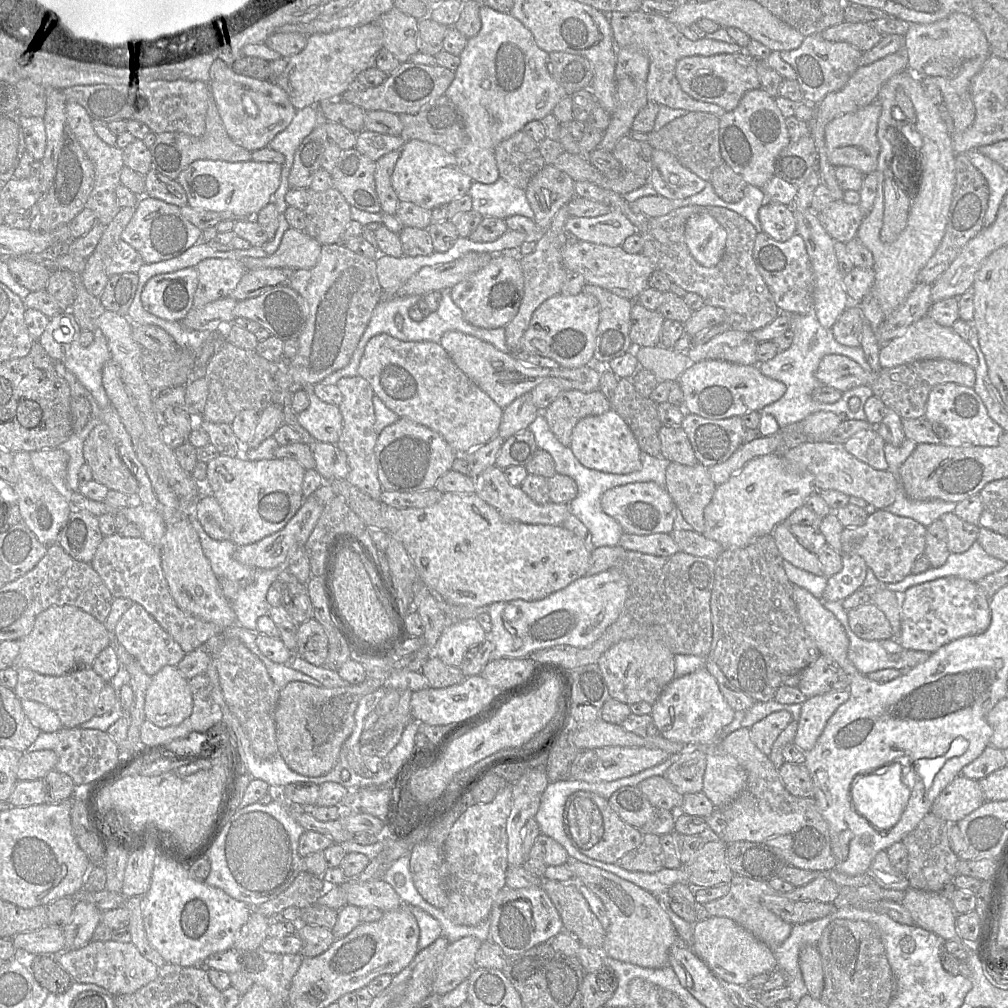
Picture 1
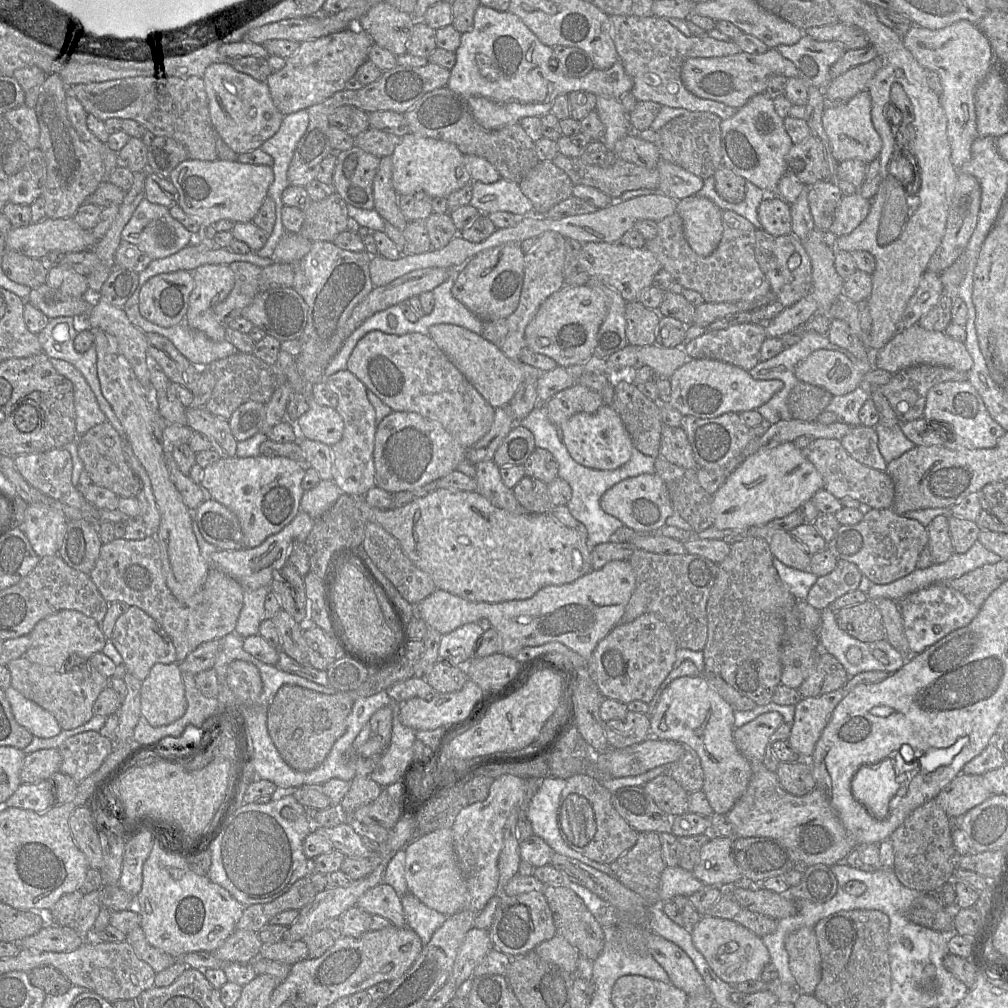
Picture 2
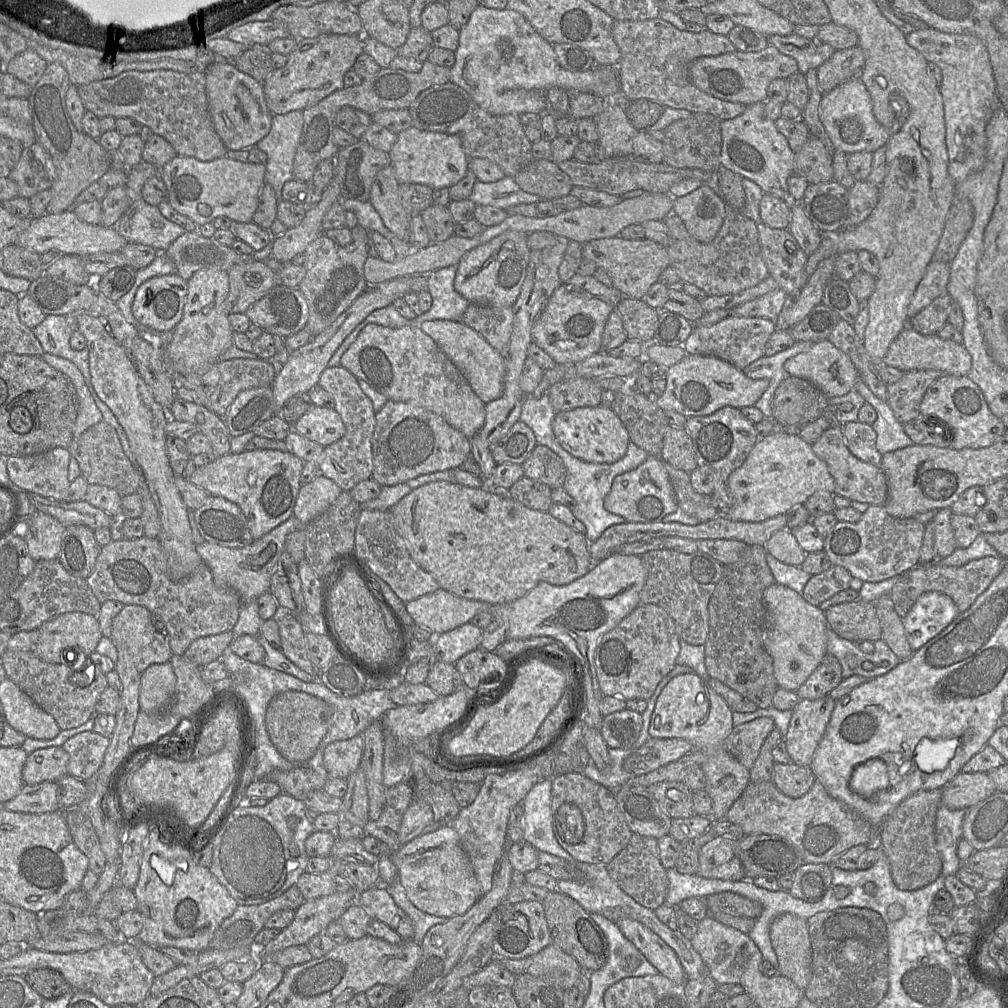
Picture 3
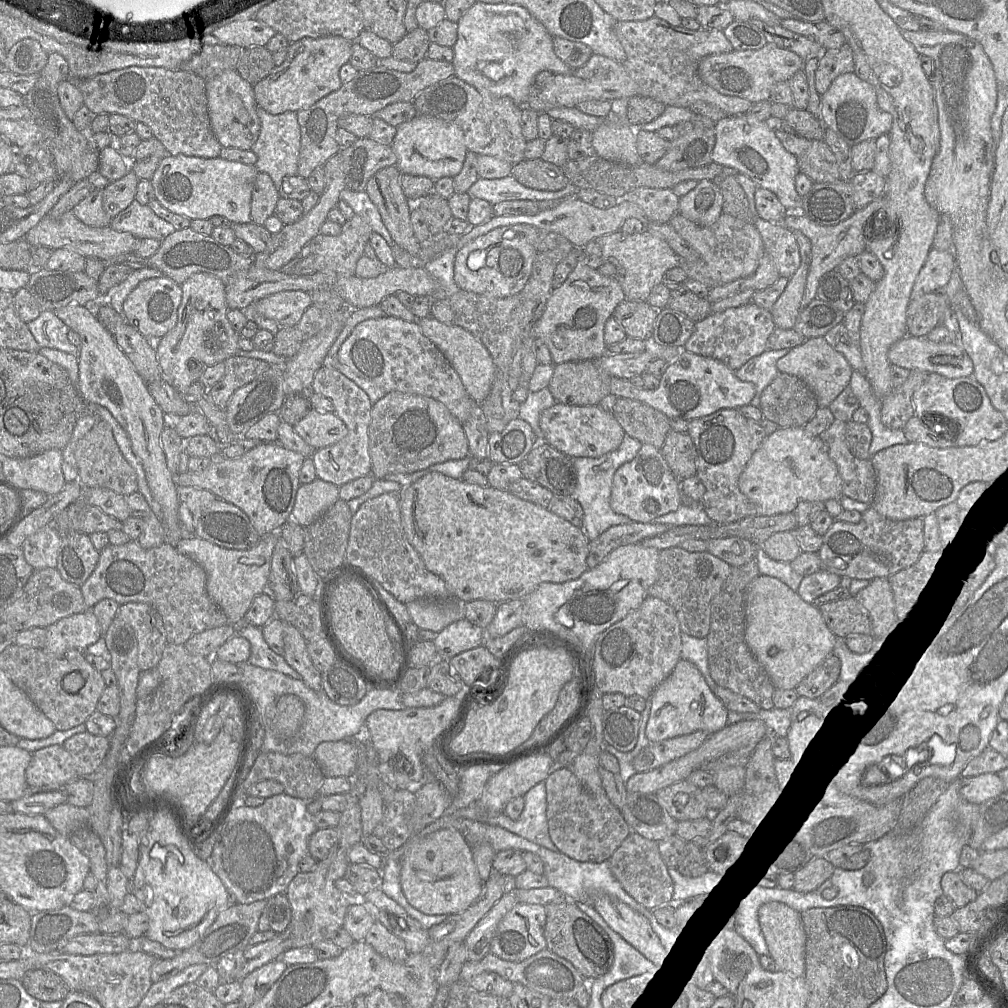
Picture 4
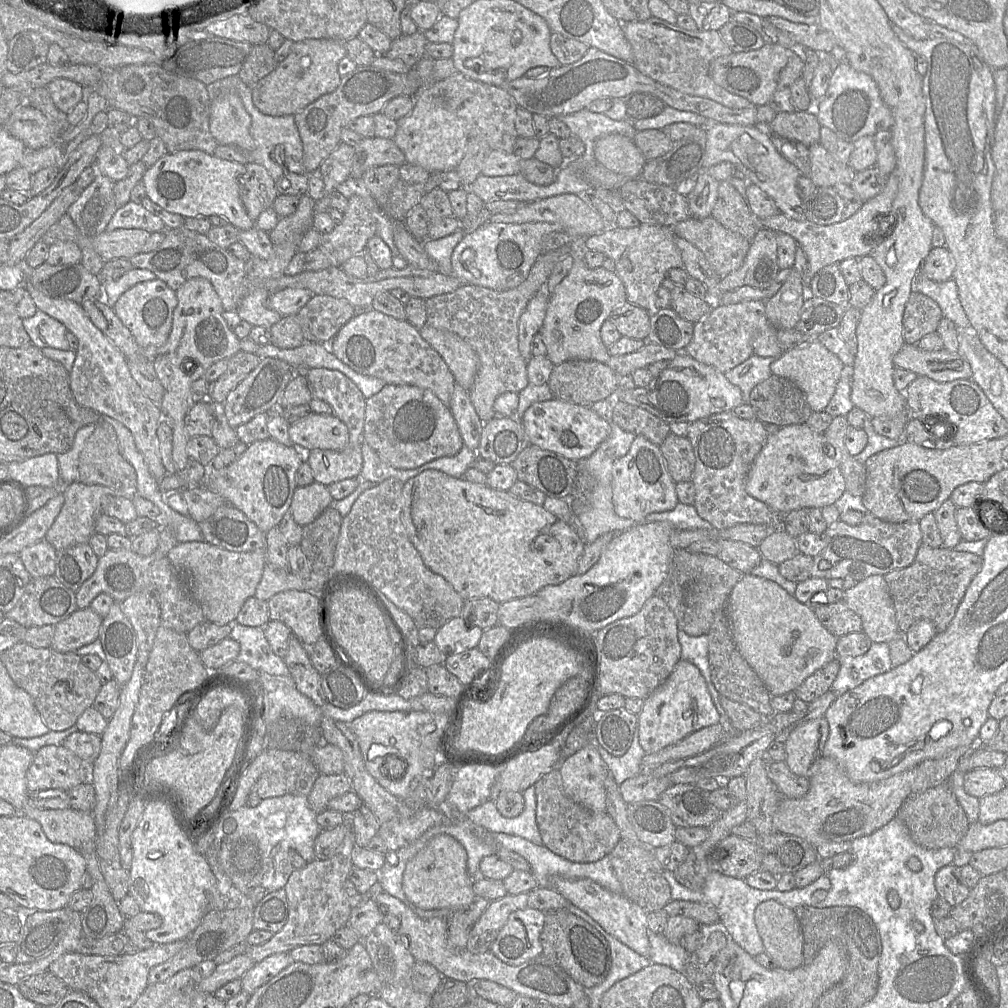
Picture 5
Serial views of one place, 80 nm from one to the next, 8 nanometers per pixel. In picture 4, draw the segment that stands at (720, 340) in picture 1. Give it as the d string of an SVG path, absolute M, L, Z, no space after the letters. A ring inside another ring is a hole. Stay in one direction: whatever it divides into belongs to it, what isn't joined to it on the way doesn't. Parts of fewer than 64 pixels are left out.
M748 303L735 308L728 308L720 313L710 313L706 318L695 322L691 337L684 345L688 352L710 357L723 362L736 371L746 362L767 350L767 341L776 328L770 311Z

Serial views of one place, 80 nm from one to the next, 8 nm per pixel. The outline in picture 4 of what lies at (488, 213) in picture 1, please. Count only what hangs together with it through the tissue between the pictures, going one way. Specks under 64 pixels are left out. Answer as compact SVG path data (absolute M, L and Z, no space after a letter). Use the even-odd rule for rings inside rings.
M509 175L500 179L478 180L468 189L471 199L479 198L486 200L491 205L508 200L532 200L544 201L576 197L580 188L568 183L564 188L557 191L535 190L520 184L513 176Z

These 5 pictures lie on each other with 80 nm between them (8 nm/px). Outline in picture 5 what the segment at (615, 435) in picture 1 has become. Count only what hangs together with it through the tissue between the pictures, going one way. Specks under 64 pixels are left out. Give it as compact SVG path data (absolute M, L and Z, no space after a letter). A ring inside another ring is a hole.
M557 398L530 405L520 419L530 445L579 461L590 457L609 436L611 424L589 406L581 406Z

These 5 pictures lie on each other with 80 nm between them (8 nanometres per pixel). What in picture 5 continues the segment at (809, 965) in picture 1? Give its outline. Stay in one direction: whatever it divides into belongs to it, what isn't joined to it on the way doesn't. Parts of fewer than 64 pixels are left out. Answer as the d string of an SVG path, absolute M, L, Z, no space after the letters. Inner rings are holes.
M767 900L757 905L754 919L765 952L776 967L793 970L803 964L803 935L791 908Z

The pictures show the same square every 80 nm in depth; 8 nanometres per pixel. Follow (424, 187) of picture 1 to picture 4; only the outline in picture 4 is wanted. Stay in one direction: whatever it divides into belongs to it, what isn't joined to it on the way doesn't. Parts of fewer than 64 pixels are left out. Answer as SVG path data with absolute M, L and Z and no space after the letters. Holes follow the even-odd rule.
M416 115L400 124L391 147L397 157L396 166L402 174L425 176L434 181L443 177L454 178L461 171L467 152L464 133L459 126L424 115Z

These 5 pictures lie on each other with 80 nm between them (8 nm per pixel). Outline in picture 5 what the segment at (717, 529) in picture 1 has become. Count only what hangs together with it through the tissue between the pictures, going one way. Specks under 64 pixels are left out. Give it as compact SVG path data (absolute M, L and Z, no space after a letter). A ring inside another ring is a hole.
M806 423L781 427L777 433L768 436L756 456L749 470L746 491L778 514L787 514L801 508L823 508L832 505L845 491L845 480L839 462L834 457L835 450L826 440L824 433L814 431Z

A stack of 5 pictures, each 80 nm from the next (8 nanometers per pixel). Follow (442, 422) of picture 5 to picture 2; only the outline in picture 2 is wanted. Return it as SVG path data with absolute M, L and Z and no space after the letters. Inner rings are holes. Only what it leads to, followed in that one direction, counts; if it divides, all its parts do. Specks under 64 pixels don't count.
M392 411L376 427L375 484L392 494L416 490L456 470L466 453L467 449L438 421L416 412Z

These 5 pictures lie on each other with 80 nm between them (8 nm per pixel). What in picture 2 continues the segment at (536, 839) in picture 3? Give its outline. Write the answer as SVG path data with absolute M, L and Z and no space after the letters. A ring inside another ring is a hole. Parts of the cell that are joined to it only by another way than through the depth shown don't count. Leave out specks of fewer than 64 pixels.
M550 775L541 780L539 789L528 804L528 817L532 823L534 835L544 839L556 853L579 860L590 867L595 867L596 870L615 877L609 865L585 857L570 848L563 840L559 829L559 807L566 783L567 779Z

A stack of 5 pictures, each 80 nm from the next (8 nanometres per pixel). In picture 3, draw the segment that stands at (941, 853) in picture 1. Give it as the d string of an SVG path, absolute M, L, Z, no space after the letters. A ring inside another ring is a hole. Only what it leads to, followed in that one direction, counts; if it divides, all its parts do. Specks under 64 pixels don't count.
M941 789L921 790L921 791L918 791L914 794L910 795L908 798L903 800L896 807L896 809L884 819L883 823L879 827L878 843L880 844L880 846L882 847L882 849L884 850L884 852L888 858L892 879L893 879L895 885L901 890L912 891L912 890L917 890L922 887L925 887L925 886L929 885L930 883L932 883L933 881L935 881L942 871L942 860L936 849L936 838L935 838L936 814L937 814L938 808L940 807L940 805L942 805L941 791L942 791Z

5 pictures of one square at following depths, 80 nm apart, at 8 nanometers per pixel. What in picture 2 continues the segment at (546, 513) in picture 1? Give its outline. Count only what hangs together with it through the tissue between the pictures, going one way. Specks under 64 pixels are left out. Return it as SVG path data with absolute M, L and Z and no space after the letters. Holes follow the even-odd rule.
M493 460L476 464L477 492L484 496L492 505L513 514L529 513L516 500L513 490L503 483L499 467Z

